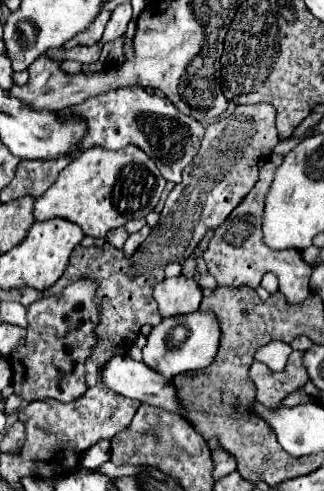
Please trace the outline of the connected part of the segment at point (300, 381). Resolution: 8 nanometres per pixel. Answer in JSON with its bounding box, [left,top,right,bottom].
[249,352,307,410]

